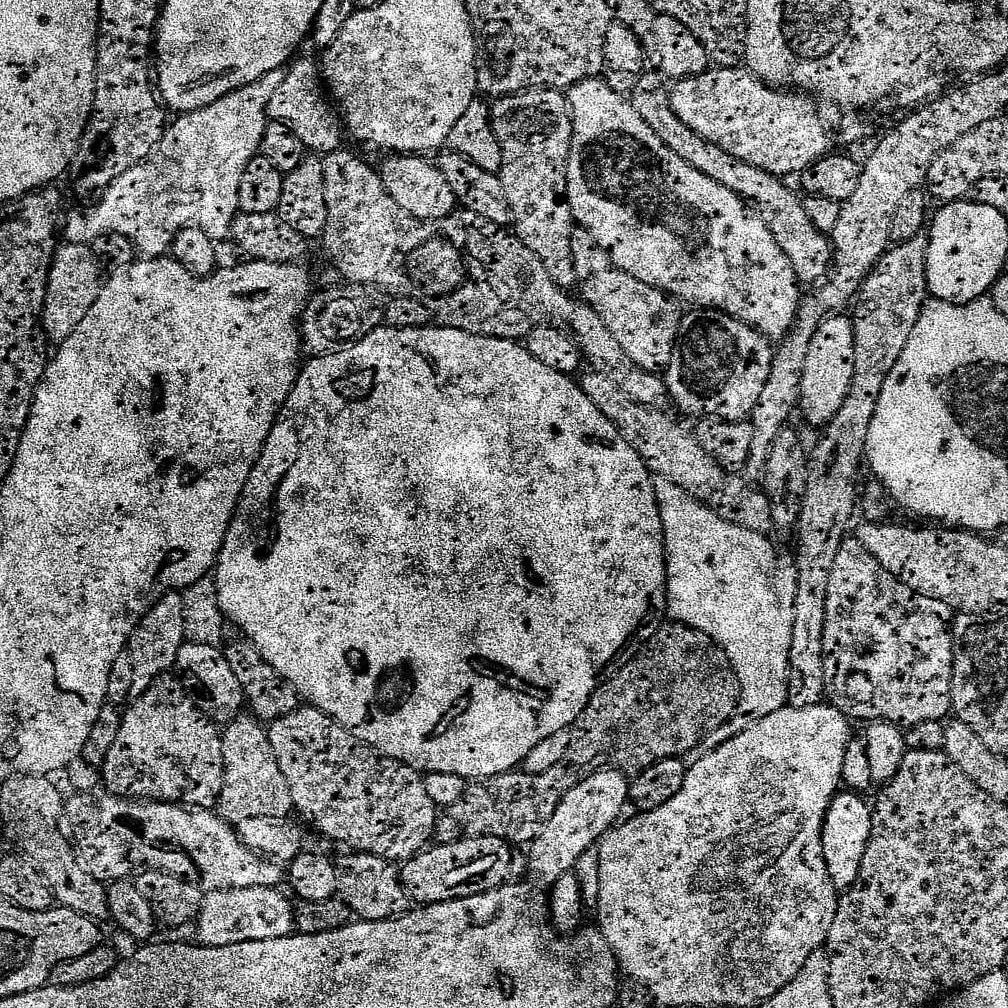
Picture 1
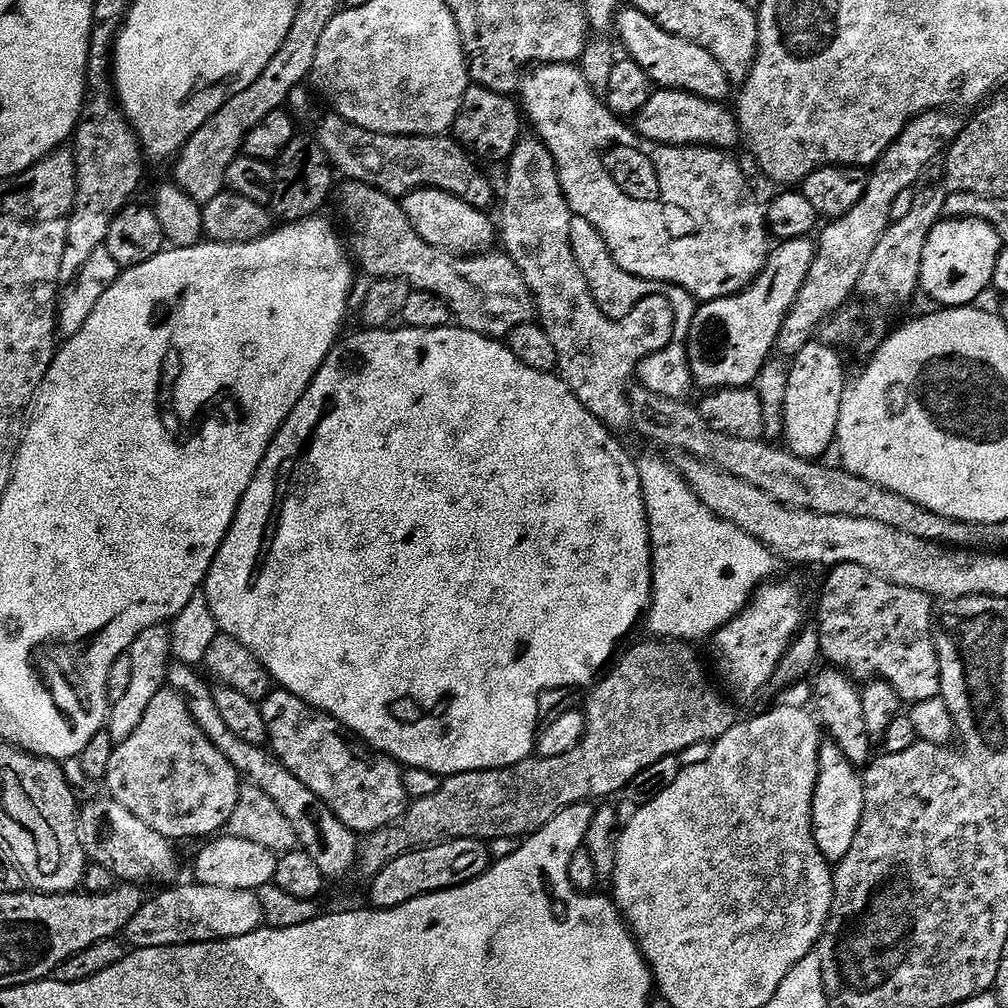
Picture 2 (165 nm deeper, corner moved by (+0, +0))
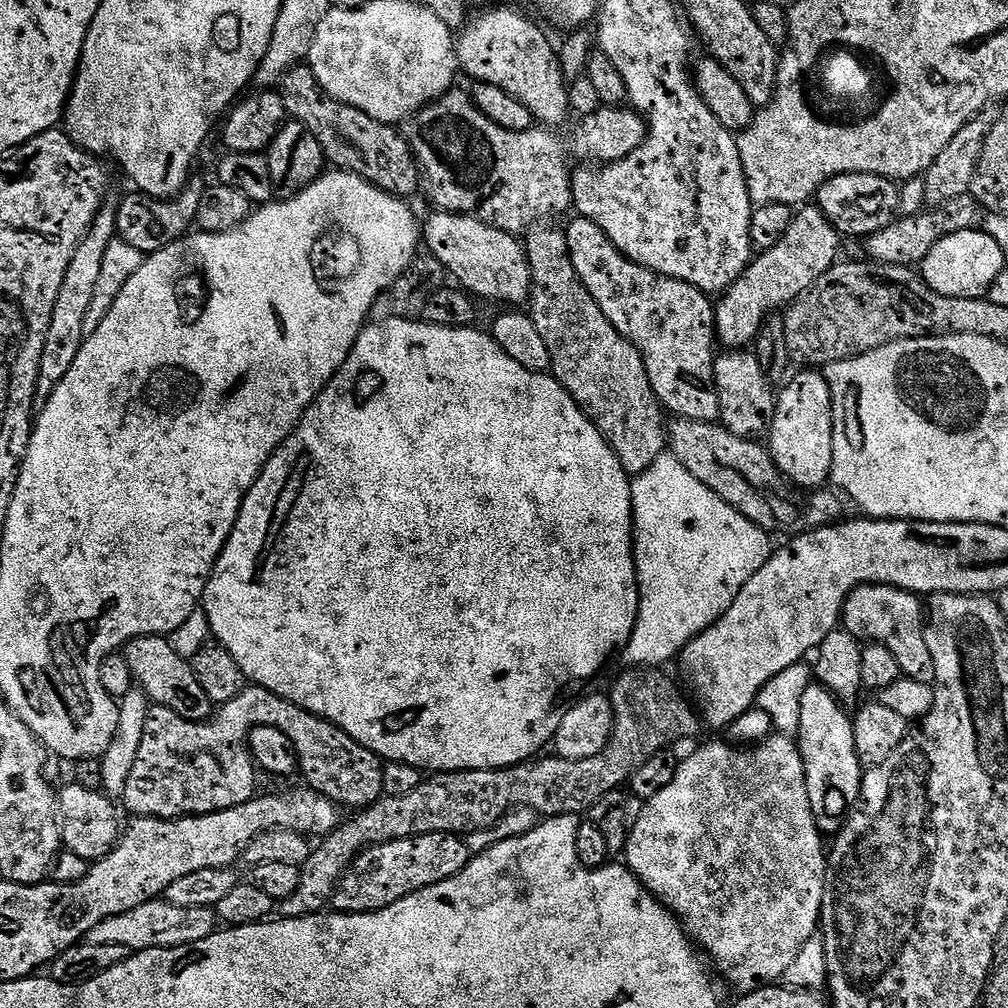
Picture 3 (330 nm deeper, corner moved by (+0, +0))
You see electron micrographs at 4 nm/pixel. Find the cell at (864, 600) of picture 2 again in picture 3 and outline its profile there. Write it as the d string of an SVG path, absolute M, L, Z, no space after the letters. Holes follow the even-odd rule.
M862 584L846 598L842 628L859 642L885 647L897 659L900 671L907 679L932 684L934 669L923 636L924 614L919 595L888 584Z

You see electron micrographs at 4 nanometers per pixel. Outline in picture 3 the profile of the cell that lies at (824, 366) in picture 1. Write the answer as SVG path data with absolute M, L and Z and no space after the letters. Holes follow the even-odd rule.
M800 370L784 389L779 389L774 422L766 437L766 447L785 481L793 485L796 483L800 488L816 490L823 485L820 484L823 480L829 479L834 450L832 395L828 381L819 371Z

